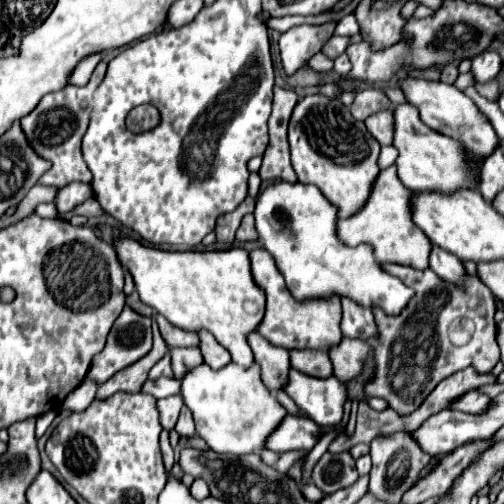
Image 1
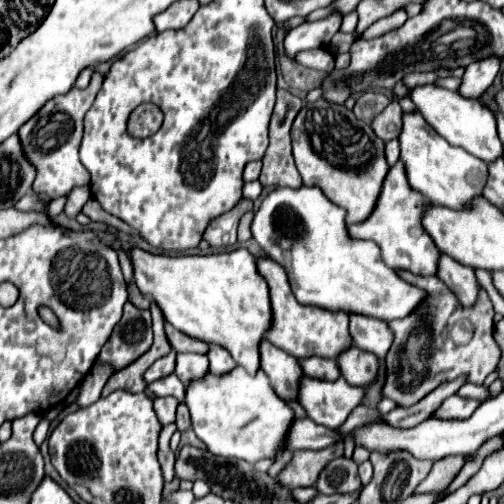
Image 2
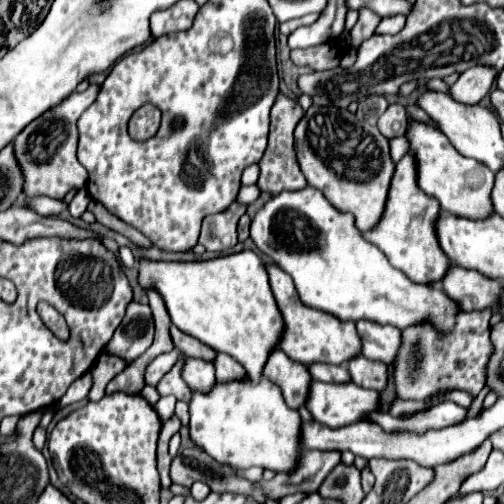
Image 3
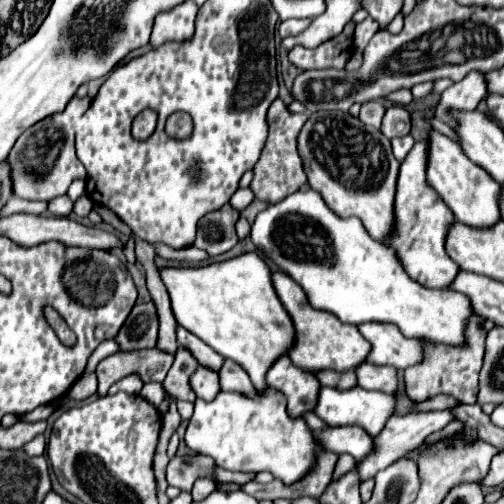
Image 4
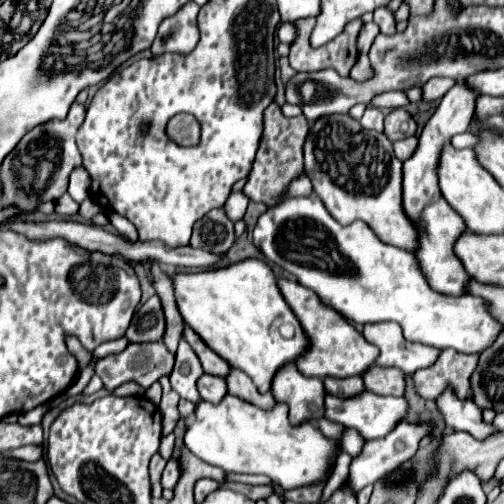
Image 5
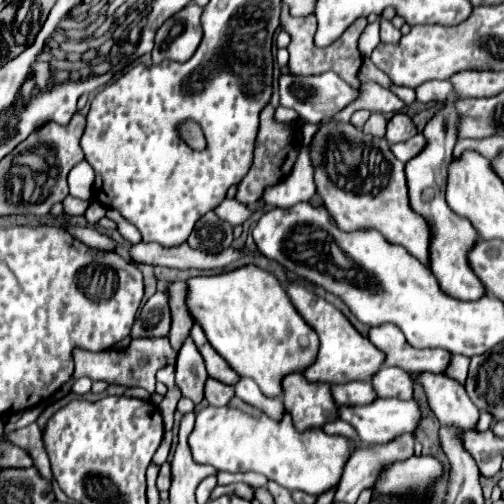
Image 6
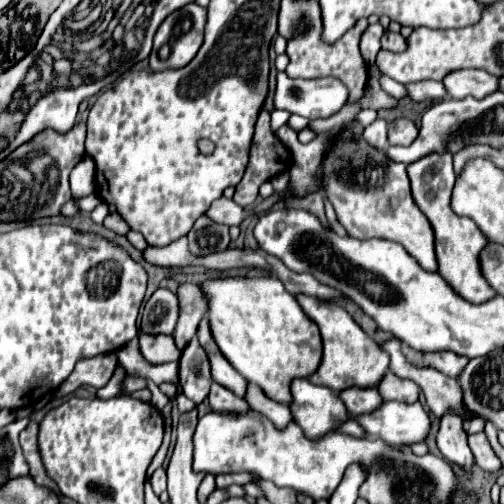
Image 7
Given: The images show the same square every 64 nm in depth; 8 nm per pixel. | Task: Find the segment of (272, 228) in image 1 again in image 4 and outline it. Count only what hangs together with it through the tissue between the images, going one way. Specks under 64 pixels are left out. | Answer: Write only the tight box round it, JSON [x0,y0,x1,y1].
[250,188,474,348]

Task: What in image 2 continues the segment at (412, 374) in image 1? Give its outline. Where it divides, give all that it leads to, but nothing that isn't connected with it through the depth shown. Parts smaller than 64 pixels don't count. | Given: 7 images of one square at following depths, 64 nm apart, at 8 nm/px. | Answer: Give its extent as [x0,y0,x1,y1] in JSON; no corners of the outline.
[384,272,500,406]

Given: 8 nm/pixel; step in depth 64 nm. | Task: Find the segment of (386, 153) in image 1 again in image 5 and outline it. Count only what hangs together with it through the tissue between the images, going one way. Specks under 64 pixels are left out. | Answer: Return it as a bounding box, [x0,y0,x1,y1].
[394,138,418,162]

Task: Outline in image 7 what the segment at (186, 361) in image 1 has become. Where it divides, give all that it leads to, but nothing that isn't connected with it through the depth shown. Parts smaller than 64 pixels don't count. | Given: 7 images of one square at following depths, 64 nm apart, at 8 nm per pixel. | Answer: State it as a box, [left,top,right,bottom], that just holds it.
[208,384,252,414]

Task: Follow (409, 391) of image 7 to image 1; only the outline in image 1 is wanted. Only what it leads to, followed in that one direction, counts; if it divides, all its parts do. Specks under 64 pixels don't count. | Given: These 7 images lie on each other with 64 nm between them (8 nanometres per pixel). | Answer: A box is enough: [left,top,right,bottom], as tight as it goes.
[328,338,370,382]

